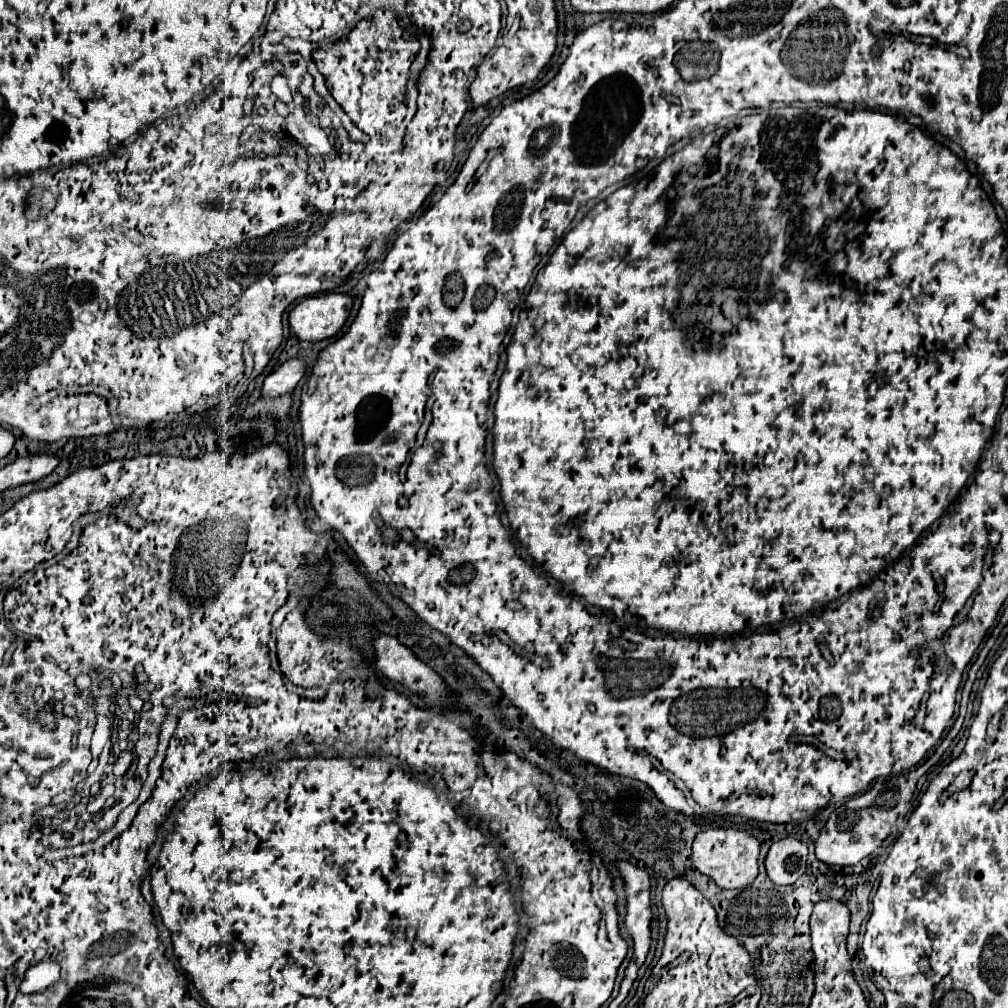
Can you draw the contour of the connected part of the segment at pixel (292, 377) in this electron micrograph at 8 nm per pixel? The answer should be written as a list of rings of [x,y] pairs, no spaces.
[[[291,359],[287,363],[283,363],[277,371],[273,371],[265,377],[261,397],[273,399],[273,397],[279,397],[283,393],[291,393],[295,389],[295,385],[299,383],[299,379],[303,377],[303,373],[305,373],[303,359]]]

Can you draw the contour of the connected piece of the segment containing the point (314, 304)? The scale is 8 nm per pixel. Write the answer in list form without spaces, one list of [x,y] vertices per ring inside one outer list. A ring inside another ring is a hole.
[[[323,293],[307,297],[289,313],[289,325],[301,341],[321,341],[339,333],[353,307],[353,299],[343,293]]]

